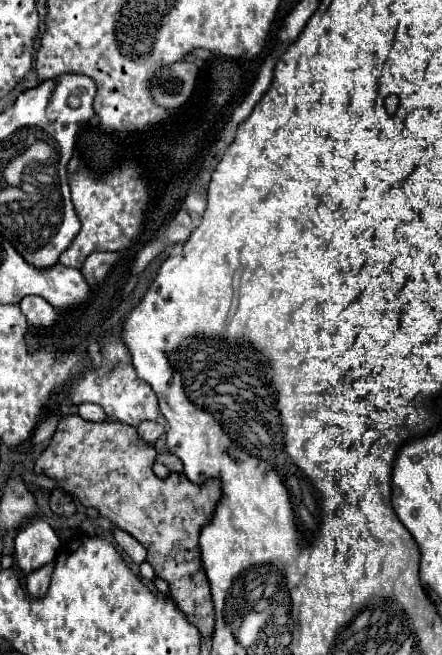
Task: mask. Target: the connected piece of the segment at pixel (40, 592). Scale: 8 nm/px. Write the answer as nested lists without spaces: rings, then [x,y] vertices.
[[[46,564],[38,570],[34,570],[32,574],[26,576],[26,586],[28,586],[28,594],[32,598],[42,598],[48,592],[48,584],[50,584],[50,576],[52,576],[54,564]]]

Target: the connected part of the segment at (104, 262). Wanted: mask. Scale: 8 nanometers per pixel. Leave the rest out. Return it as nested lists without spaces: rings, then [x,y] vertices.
[[[92,252],[84,260],[80,272],[86,276],[86,282],[90,286],[96,286],[96,284],[100,284],[106,278],[108,270],[112,268],[112,264],[116,260],[118,260],[118,254],[116,252]]]

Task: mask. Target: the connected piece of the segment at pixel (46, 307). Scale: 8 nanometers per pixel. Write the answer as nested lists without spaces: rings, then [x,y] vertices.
[[[26,296],[22,298],[19,306],[28,318],[28,324],[32,326],[52,326],[58,320],[56,310],[44,298]]]

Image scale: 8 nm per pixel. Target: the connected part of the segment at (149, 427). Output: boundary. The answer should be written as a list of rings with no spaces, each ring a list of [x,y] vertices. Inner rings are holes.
[[[142,422],[138,428],[138,436],[140,436],[140,440],[144,440],[146,444],[150,444],[150,446],[154,446],[156,444],[156,440],[164,434],[164,428],[162,428],[162,424],[158,424],[158,422]]]

